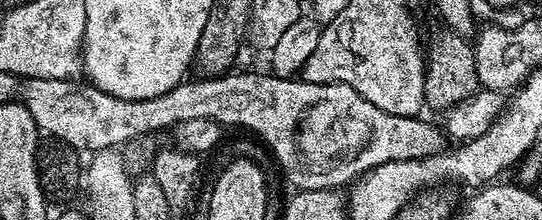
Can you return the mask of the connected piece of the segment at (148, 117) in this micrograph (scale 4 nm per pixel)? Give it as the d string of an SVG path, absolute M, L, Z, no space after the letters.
M237 72L201 77L199 81L187 79L171 91L147 100L119 99L118 96L103 92L92 84L81 85L76 80L33 78L20 82L19 99L31 113L40 132L53 135L54 140L70 145L75 150L87 149L89 153L120 148L139 135L169 126L172 128L187 119L207 118L223 127L245 126L261 135L269 145L268 150L280 172L283 171L286 179L293 185L292 188L299 191L342 188L383 163L427 158L428 155L444 152L447 147L447 138L438 126L436 128L423 120L423 117L391 115L363 99L349 84L315 84L297 77L279 77L271 73L257 75Z

